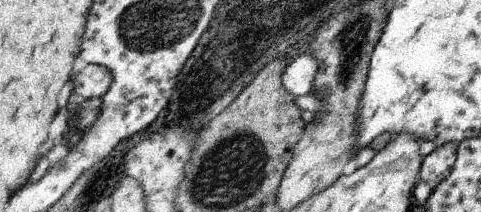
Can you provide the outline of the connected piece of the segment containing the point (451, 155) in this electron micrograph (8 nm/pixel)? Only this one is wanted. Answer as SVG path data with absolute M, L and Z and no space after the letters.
M445 143L441 147L436 148L426 156L426 163L423 164L421 175L425 183L434 186L441 183L448 173L451 171L460 143Z

